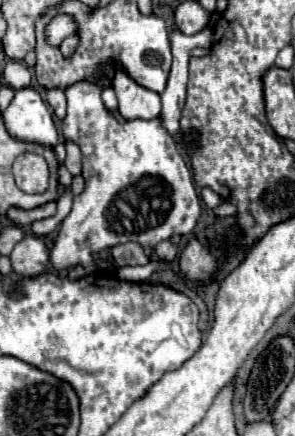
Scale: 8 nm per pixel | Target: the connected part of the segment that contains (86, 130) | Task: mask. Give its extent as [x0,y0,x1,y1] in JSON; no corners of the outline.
[50,79,200,275]

